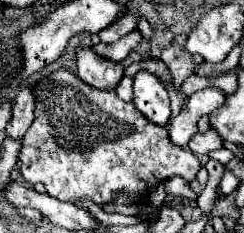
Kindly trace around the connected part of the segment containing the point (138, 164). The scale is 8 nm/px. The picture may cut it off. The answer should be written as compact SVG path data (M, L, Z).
M60 69L38 81L34 93L38 101L34 111L36 119L22 137L20 173L30 183L44 183L50 197L60 201L92 199L96 205L102 205L126 191L140 201L152 187L170 177L182 177L188 183L196 179L196 173L200 171L198 157L188 149L176 147L168 139L166 127L150 123L132 103L124 103L114 91L94 89L72 71Z

